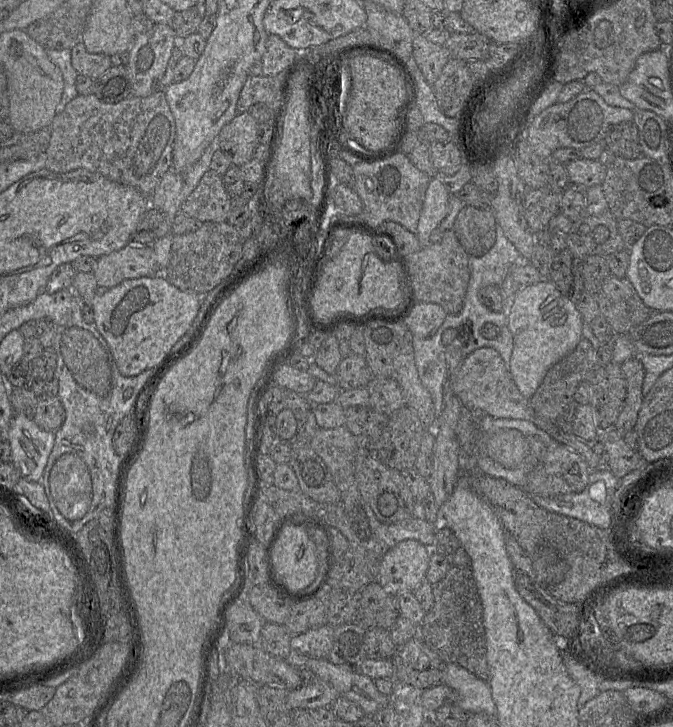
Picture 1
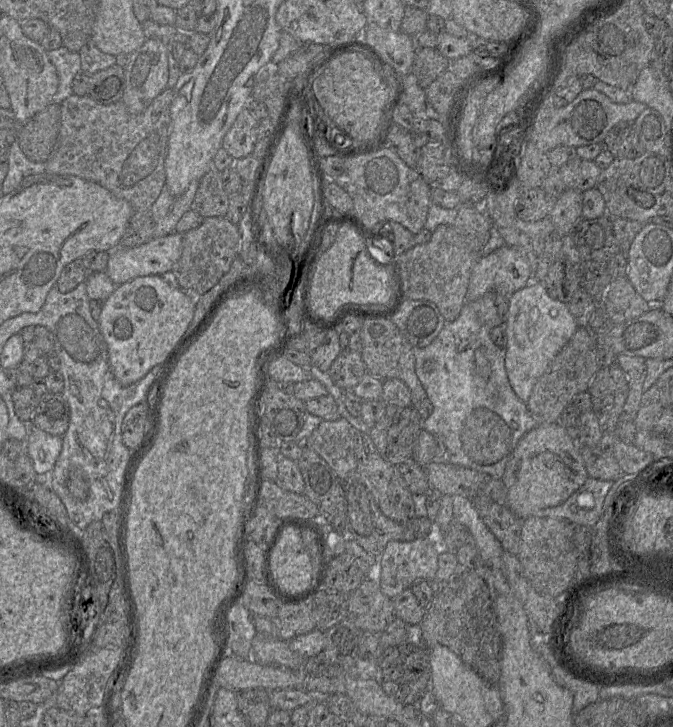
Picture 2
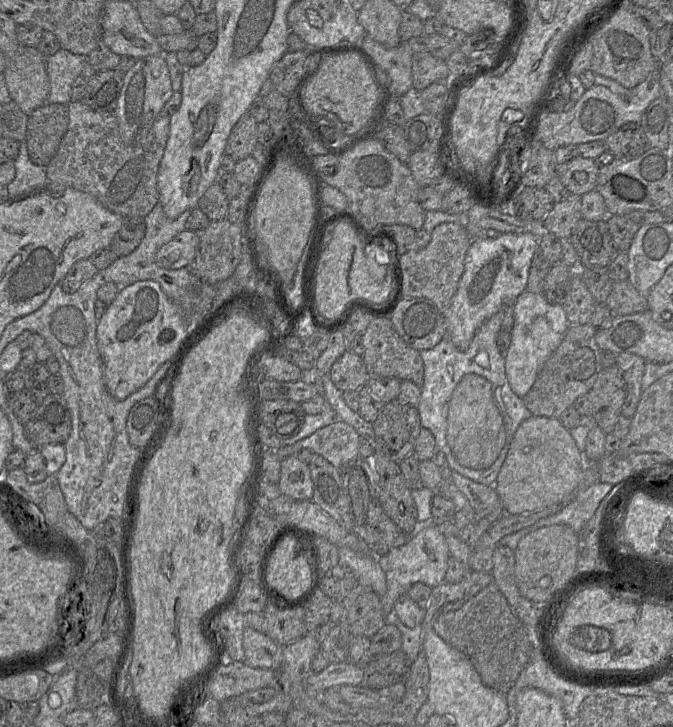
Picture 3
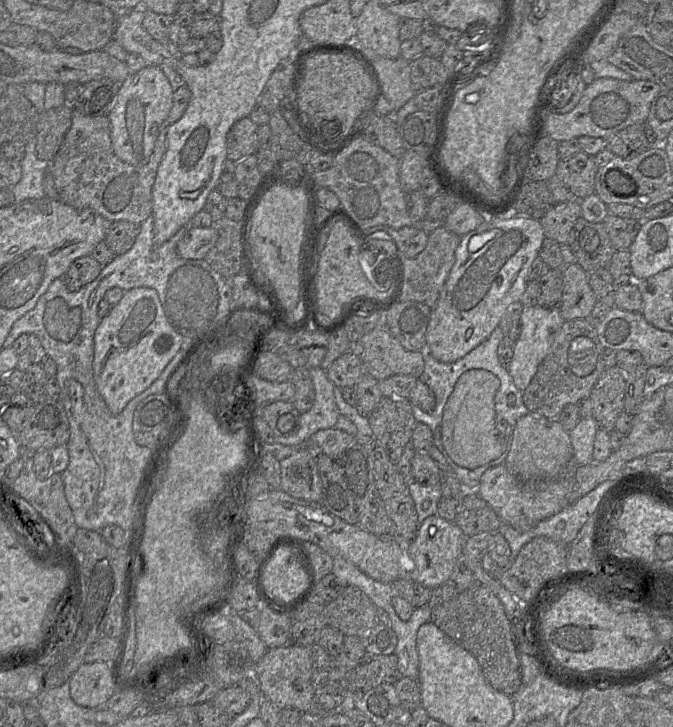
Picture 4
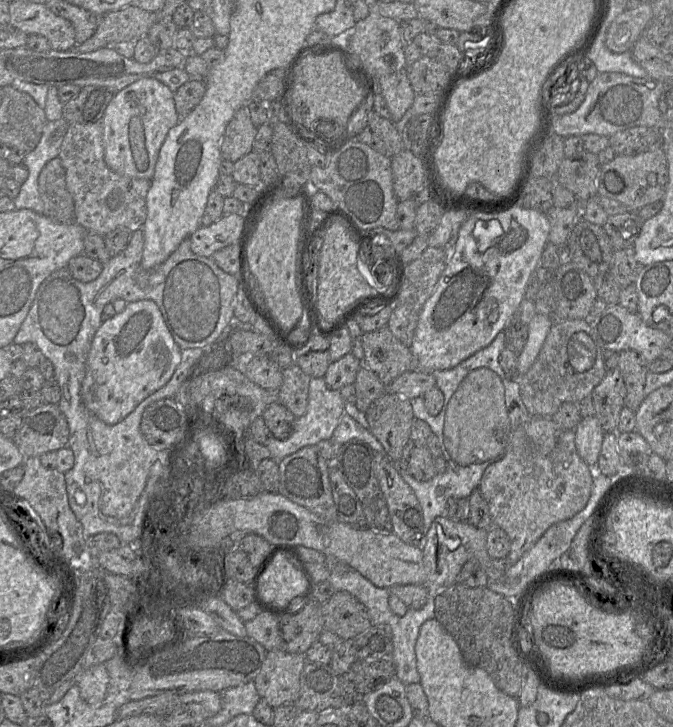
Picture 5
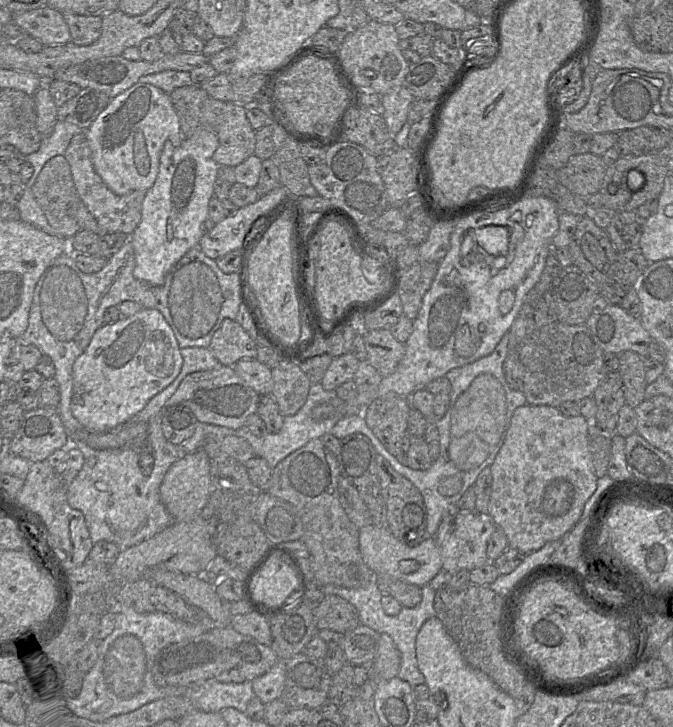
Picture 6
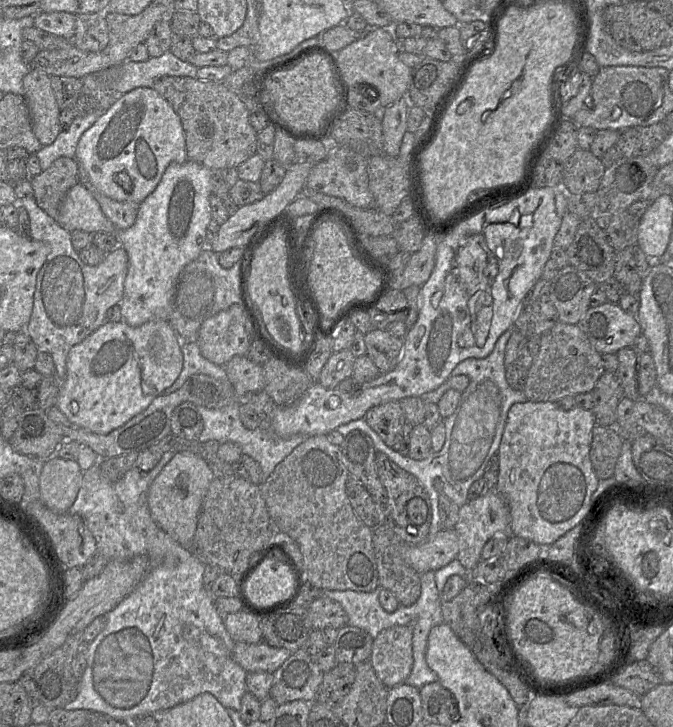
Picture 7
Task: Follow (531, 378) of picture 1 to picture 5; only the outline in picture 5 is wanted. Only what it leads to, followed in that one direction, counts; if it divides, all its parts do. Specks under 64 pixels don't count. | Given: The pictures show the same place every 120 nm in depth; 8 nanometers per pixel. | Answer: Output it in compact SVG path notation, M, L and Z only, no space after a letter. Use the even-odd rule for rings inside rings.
M536 314L529 322L526 343L522 351L517 355L517 375L525 374L532 366L553 322L553 317L541 314Z

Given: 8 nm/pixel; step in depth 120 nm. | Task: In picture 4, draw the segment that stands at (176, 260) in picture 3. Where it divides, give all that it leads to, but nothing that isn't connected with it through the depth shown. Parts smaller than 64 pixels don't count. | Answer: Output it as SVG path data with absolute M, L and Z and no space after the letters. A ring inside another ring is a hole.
M193 227L177 244L177 254L184 259L202 260L218 239L218 227Z

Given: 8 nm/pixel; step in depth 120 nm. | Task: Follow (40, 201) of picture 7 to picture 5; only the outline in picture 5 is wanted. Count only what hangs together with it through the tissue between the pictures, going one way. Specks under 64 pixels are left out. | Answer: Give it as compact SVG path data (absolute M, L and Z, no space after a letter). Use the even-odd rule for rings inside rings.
M60 158L45 164L38 177L38 187L44 204L43 215L56 222L75 222L74 200L66 187L65 169Z

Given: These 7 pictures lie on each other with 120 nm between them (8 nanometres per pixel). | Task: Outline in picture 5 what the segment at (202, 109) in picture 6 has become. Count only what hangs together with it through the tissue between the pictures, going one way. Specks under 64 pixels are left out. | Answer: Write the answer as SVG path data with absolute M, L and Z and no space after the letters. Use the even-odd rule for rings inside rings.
M240 108L228 123L221 140L221 158L233 164L252 151L257 132L250 119L249 108Z

